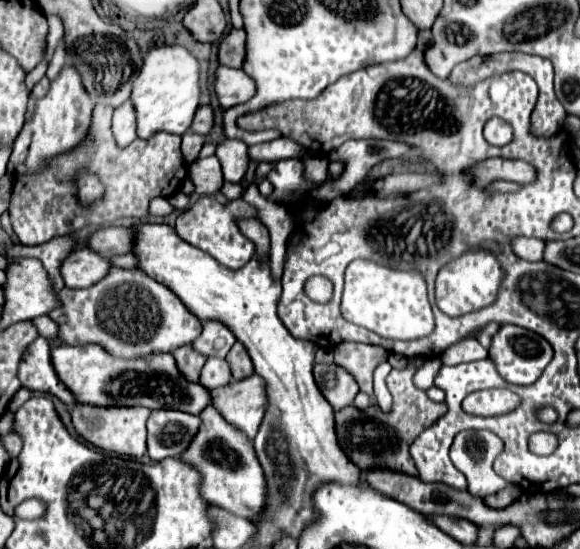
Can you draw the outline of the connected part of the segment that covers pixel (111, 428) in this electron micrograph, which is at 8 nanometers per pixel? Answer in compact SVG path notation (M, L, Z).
M73 405L71 407L71 421L75 431L89 441L91 445L103 449L103 451L111 451L111 453L119 453L119 455L129 455L135 459L141 459L147 451L145 445L145 421L149 417L149 409L147 407L91 407L91 405Z

